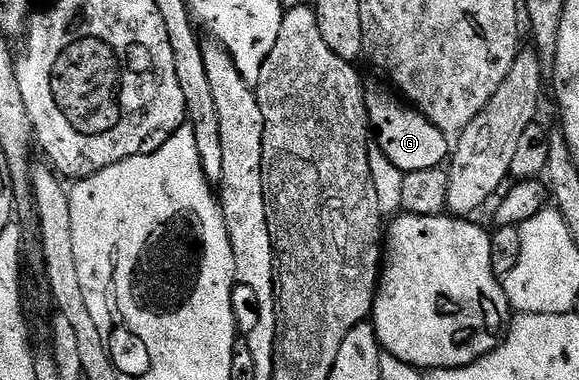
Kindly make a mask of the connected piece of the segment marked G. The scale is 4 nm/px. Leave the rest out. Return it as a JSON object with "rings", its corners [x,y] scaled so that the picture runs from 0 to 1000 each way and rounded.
{"rings":[[[636,226],[632,242],[634,316],[641,321],[646,374],[661,395],[665,413],[672,413],[672,424],[679,424],[679,434],[686,434],[686,445],[698,455],[765,439],[781,405],[781,368],[767,345],[743,324],[725,292],[698,276],[680,237],[663,229]]]}

